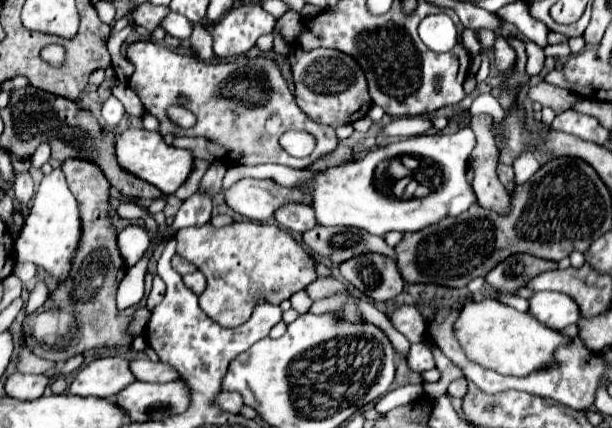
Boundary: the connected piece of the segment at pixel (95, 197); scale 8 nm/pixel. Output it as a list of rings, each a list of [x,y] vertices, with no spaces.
[[[64,160],[62,170],[68,180],[68,188],[78,202],[82,216],[82,240],[78,244],[78,254],[74,254],[70,276],[50,294],[52,306],[26,316],[24,346],[52,362],[66,362],[68,358],[82,354],[90,348],[100,346],[132,346],[132,336],[128,332],[130,324],[124,324],[124,312],[116,308],[116,288],[124,278],[124,260],[116,246],[116,230],[108,218],[108,190],[110,184],[102,176],[102,170],[90,160]]]

